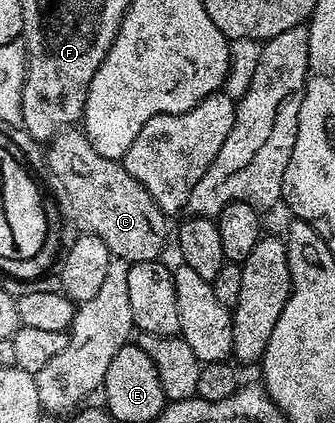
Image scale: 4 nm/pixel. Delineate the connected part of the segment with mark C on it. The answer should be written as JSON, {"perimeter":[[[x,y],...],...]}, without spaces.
{"perimeter":[[[77,127],[62,129],[48,142],[46,149],[49,149],[45,153],[49,189],[61,208],[60,216],[66,222],[69,220],[78,234],[90,233],[103,239],[114,258],[128,263],[156,261],[162,256],[167,214],[125,170],[121,161],[103,159]]]}

